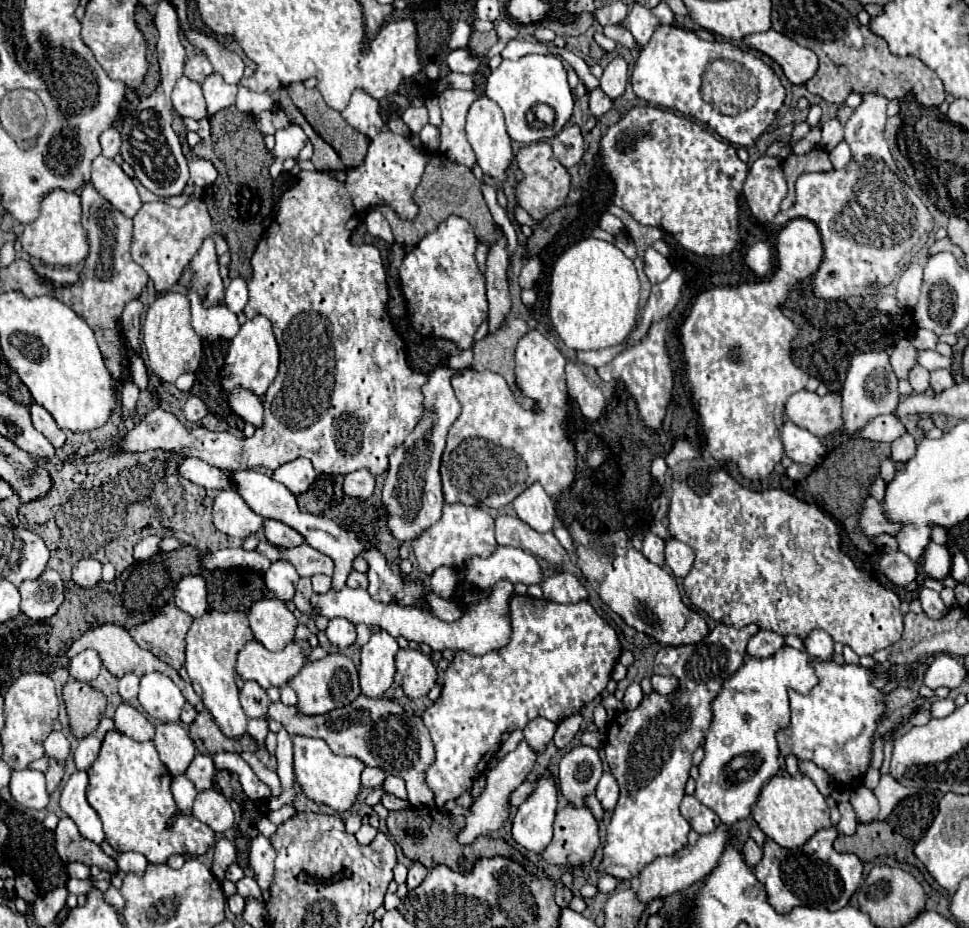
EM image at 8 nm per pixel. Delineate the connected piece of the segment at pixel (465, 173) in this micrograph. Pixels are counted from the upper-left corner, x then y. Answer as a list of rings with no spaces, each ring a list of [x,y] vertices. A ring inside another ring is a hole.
[[[431,154],[431,162],[427,162],[427,170],[423,172],[423,178],[421,178],[419,186],[415,188],[413,202],[419,206],[419,212],[417,212],[417,216],[413,220],[401,218],[389,204],[371,206],[369,210],[379,210],[389,220],[389,224],[393,228],[393,234],[395,234],[395,242],[405,244],[409,248],[415,246],[427,232],[431,232],[441,220],[445,220],[451,214],[465,218],[471,224],[477,240],[485,242],[487,248],[491,248],[499,240],[499,236],[501,236],[501,230],[493,222],[491,212],[489,212],[489,208],[485,204],[479,180],[473,176],[471,170],[467,170],[467,166],[459,166],[459,164],[451,162],[445,156]]]

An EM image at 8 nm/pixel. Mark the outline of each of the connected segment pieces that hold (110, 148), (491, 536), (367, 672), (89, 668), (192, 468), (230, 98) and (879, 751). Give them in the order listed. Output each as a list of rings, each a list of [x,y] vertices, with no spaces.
[[[115,128],[105,130],[101,134],[101,148],[103,148],[103,156],[115,158],[119,154],[119,148],[121,148],[121,134]]]
[[[445,504],[443,506],[443,516],[423,530],[415,540],[411,540],[413,554],[417,558],[417,566],[425,574],[433,574],[439,566],[449,566],[455,570],[461,570],[471,556],[487,558],[495,552],[497,542],[495,542],[495,520],[491,514],[481,510],[479,506],[467,506],[467,504]]]
[[[379,630],[361,648],[359,680],[361,692],[369,698],[381,698],[395,682],[395,654],[399,652],[397,640]]]
[[[83,650],[75,658],[71,658],[71,664],[69,664],[71,678],[81,682],[95,680],[99,676],[99,670],[101,670],[101,658],[95,650]]]
[[[185,458],[177,466],[177,470],[183,474],[183,478],[187,478],[193,484],[199,484],[203,488],[215,488],[215,490],[233,488],[235,490],[235,484],[227,478],[227,472],[223,472],[215,466],[209,466],[207,462],[203,462],[199,458]]]
[[[213,72],[203,82],[203,94],[205,94],[205,100],[207,100],[209,116],[213,116],[217,110],[223,110],[223,108],[229,108],[231,104],[235,104],[237,84],[227,84],[221,78],[221,74]]]
[[[883,737],[874,741],[872,747],[872,761],[871,766],[879,769],[882,766],[884,760],[884,740]]]

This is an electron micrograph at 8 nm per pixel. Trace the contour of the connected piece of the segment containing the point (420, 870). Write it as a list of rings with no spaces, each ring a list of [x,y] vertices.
[[[415,862],[415,864],[409,868],[409,876],[407,876],[407,886],[409,886],[409,890],[417,888],[417,886],[425,880],[427,872],[429,872],[429,870],[427,870],[421,862]]]

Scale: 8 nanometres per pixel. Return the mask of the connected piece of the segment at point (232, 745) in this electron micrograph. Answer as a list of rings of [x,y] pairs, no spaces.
[[[205,710],[201,714],[197,714],[195,722],[189,728],[189,736],[191,740],[199,746],[197,750],[201,754],[217,754],[217,752],[257,752],[263,746],[257,744],[249,734],[243,734],[241,738],[229,738],[225,736],[215,718]]]

